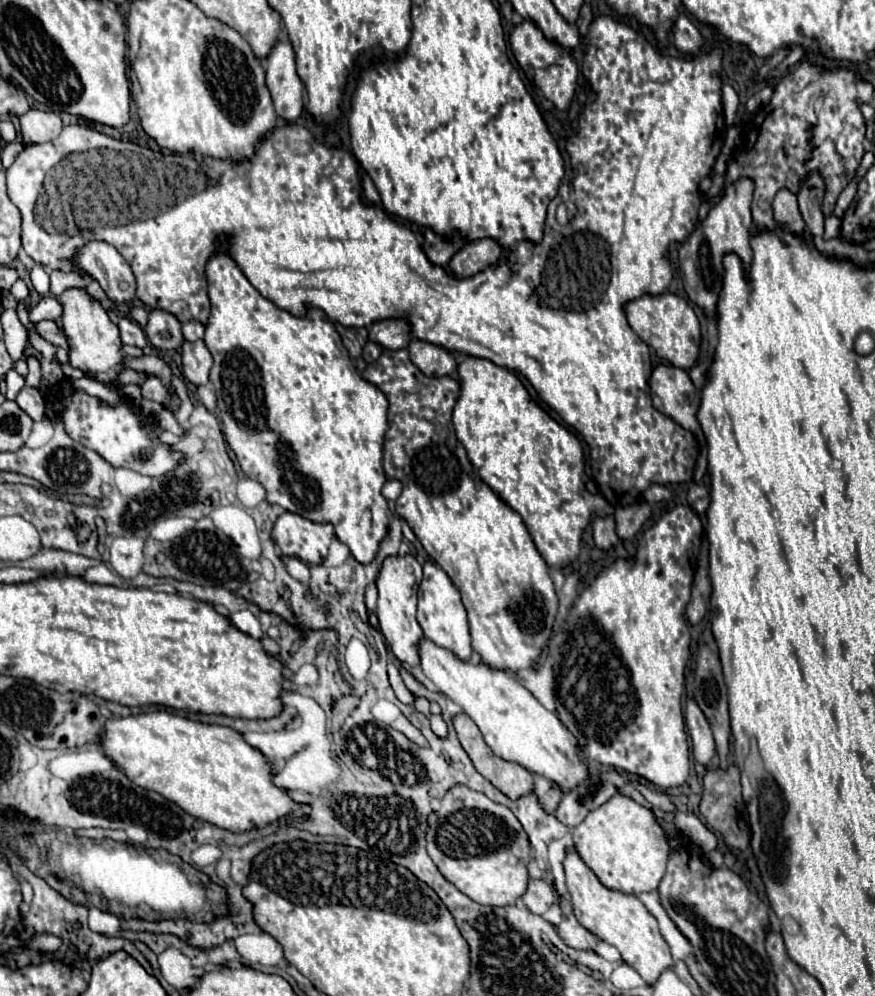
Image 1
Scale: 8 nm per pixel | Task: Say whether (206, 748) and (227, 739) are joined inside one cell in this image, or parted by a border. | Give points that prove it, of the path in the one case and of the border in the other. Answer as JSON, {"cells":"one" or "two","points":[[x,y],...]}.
{"cells":"one","points":[[209,733]]}

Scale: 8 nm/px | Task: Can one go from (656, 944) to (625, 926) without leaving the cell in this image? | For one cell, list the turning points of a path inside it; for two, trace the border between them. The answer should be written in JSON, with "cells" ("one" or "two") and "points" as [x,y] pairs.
{"cells":"one","points":[[640,940]]}

